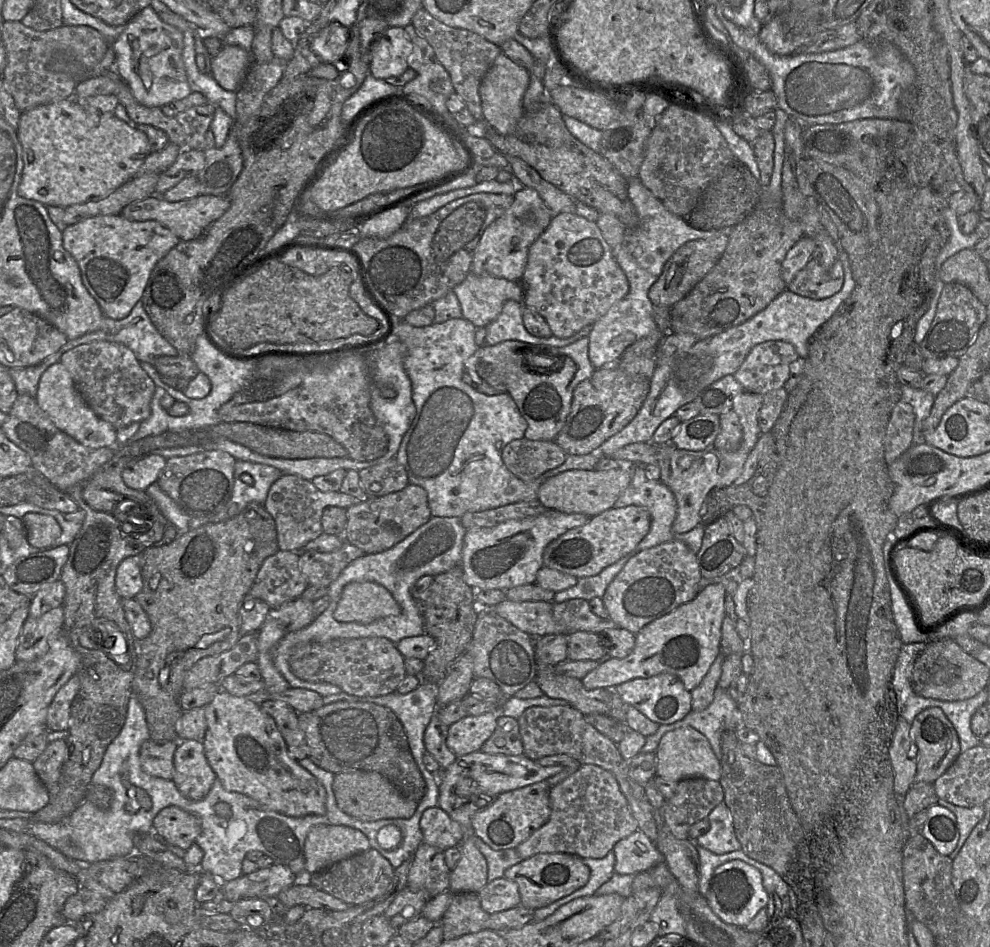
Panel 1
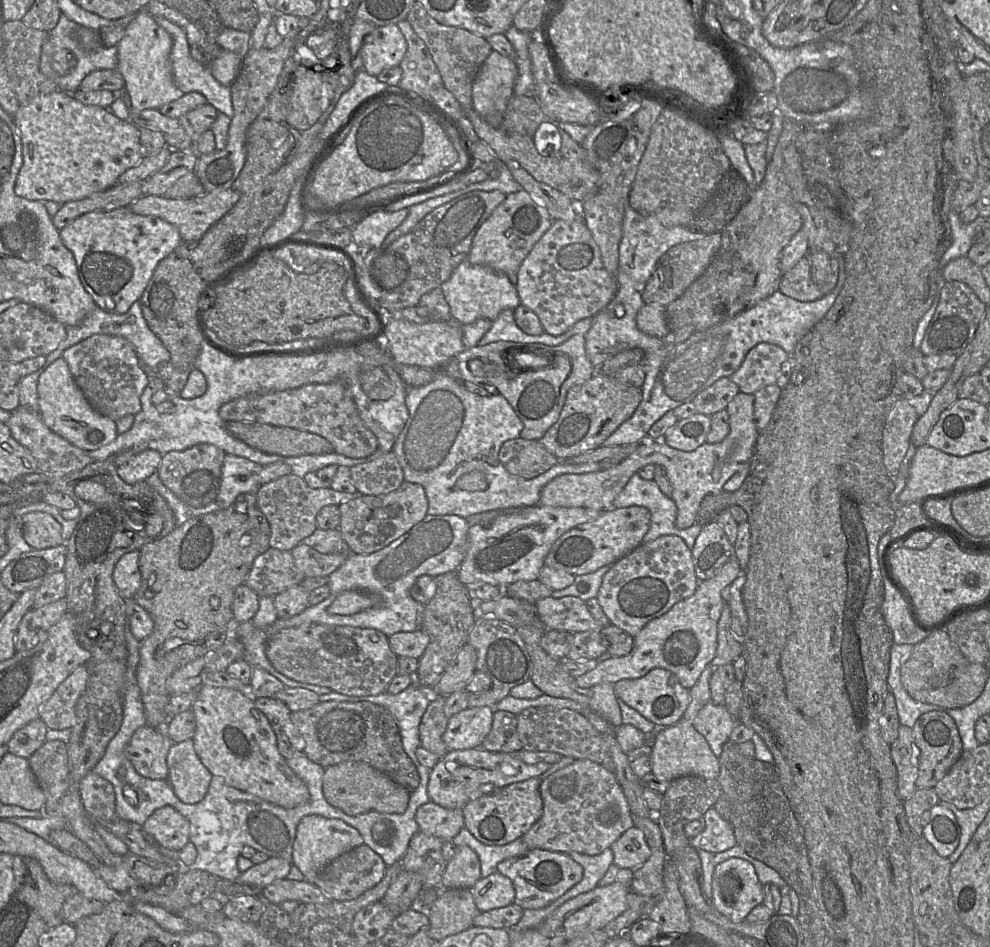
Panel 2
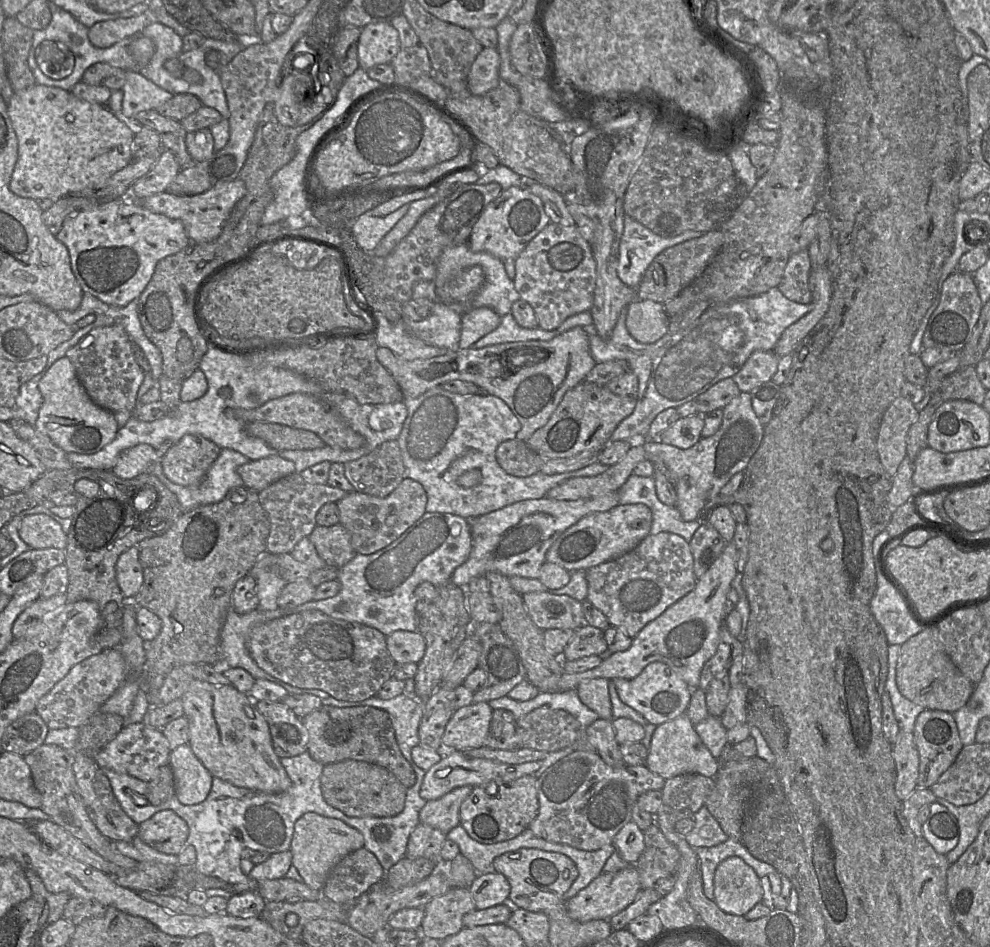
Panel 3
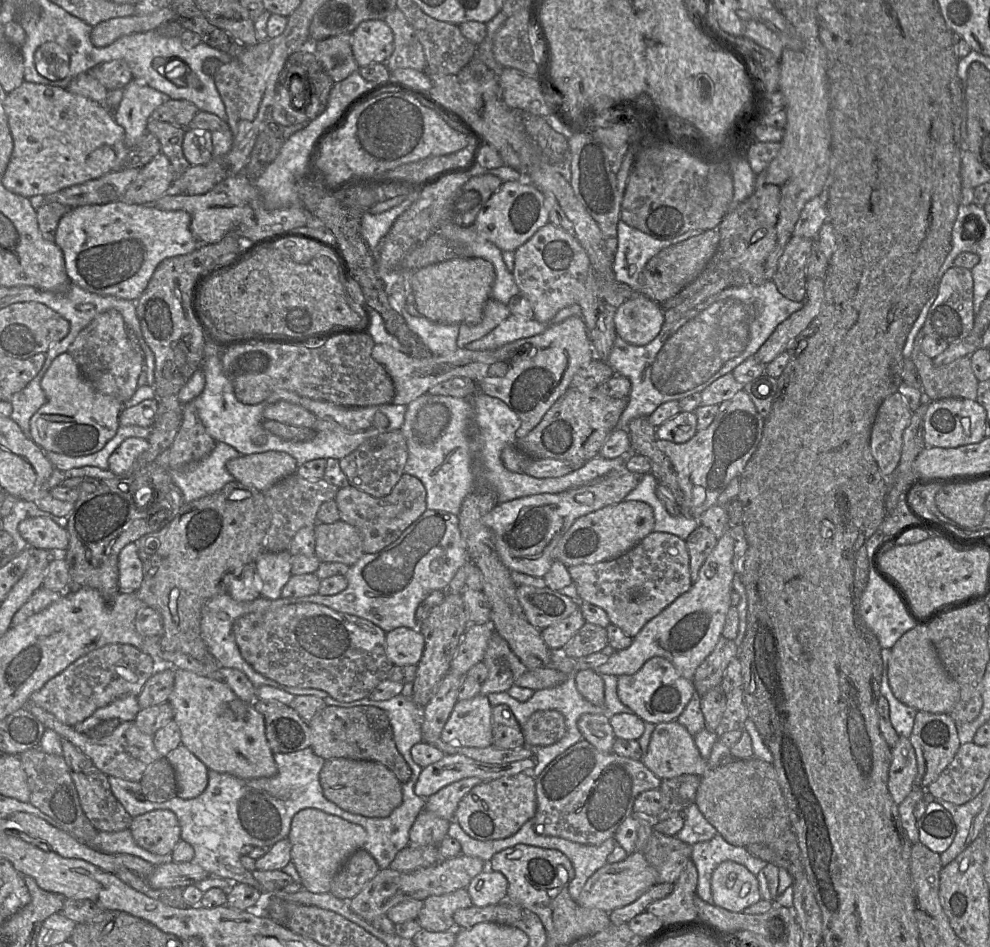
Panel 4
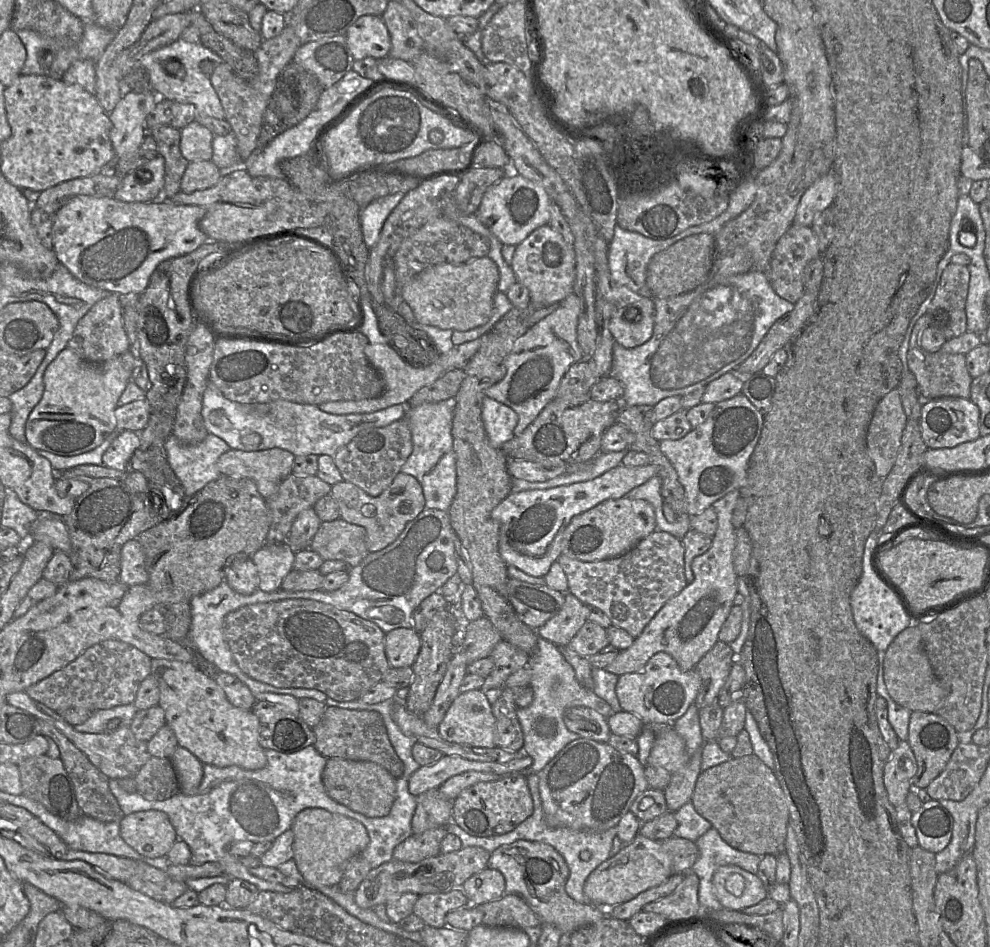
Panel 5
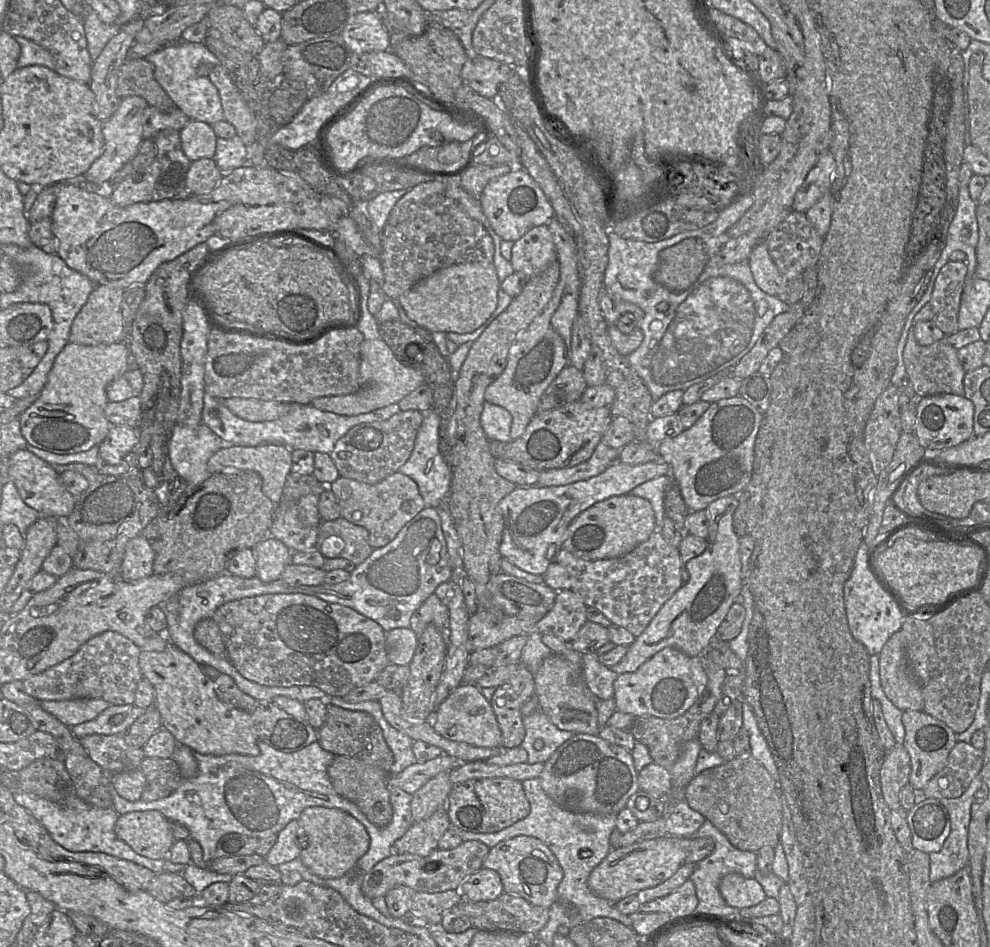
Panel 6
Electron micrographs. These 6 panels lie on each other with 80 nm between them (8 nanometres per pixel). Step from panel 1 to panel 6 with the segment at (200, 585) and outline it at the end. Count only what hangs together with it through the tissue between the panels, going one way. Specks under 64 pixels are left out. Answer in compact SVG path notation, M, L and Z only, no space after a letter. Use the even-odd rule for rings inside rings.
M225 471L212 474L207 480L198 486L188 486L186 492L179 500L170 506L170 502L164 502L164 510L159 513L140 533L151 545L155 552L153 562L154 574L176 573L183 582L184 587L190 587L198 583L205 582L226 573L226 565L229 558L237 551L245 548L254 548L262 539L268 536L269 528L272 523L276 505L262 491L262 478L255 471Z

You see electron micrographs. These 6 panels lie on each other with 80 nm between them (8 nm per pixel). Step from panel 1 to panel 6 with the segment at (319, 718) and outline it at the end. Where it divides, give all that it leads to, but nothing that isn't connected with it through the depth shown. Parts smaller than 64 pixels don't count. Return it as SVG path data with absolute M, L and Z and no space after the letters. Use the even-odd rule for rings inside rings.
M328 704L325 722L317 732L318 742L324 750L335 756L357 758L389 773L394 760L393 752L384 739L381 727L370 714Z

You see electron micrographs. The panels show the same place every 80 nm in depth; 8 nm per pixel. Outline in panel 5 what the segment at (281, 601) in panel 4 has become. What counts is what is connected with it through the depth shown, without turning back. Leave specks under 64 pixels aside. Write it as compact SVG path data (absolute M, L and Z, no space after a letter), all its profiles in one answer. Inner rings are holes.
M225 580L216 588L203 594L197 595L191 599L190 607L192 621L187 637L187 644L185 645L187 645L197 655L216 665L220 672L226 672L237 677L250 689L255 697L262 693L270 692L275 694L292 695L297 699L312 698L317 701L324 702L326 701L328 696L319 690L306 688L278 688L247 676L242 672L242 670L235 662L230 648L224 639L223 622L227 614L250 604L293 599L290 598L290 593L297 592L285 591L282 589L274 592L264 592L260 589L257 589L250 595L243 595L234 591Z

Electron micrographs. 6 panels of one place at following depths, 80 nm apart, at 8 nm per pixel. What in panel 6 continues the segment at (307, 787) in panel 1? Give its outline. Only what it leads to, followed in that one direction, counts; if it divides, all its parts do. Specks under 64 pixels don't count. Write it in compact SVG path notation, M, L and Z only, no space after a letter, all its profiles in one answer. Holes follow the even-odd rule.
M169 642L161 652L141 651L139 666L143 678L155 689L154 706L161 715L162 728L167 729L178 744L204 755L259 755L251 713L219 699L214 680L205 676L201 665L177 646Z

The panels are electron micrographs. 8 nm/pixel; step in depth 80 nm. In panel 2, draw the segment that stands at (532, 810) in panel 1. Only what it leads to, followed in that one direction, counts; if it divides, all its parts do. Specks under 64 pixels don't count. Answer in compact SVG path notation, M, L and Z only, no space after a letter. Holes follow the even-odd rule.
M534 777L473 798L462 809L465 827L486 845L506 845L523 837L543 814L541 781Z

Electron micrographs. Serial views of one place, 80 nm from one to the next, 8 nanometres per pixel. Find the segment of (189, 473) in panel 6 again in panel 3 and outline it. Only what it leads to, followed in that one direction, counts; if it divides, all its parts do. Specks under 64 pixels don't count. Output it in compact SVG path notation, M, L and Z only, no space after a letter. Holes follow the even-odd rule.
M222 448L197 487L186 487L171 482L164 474L161 459L152 463L149 472L155 475L178 499L182 513L198 506L220 502L230 489L244 486L237 469L250 459L232 449Z

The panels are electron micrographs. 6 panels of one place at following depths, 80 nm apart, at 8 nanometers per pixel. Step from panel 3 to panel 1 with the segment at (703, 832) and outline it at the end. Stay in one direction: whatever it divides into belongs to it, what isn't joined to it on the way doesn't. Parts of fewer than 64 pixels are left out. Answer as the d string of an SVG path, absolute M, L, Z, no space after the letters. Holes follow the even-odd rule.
M724 802L718 804L707 817L710 828L707 833L694 840L696 846L702 846L714 854L724 854L740 850L731 811Z

